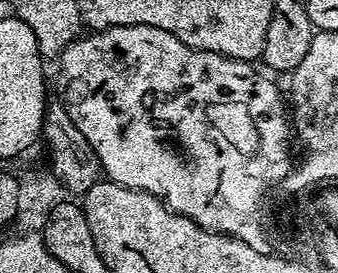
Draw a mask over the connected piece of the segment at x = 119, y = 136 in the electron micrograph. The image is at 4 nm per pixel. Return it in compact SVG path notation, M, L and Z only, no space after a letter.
M149 25L136 27L108 27L98 33L87 33L68 45L63 54L58 56L57 63L63 70L63 79L67 82L66 109L72 119L72 125L81 131L100 158L103 174L112 183L120 183L126 187L137 187L155 195L171 211L194 219L207 231L218 231L220 235L233 235L245 241L253 249L264 250L263 215L259 210L263 207L263 191L275 189L293 170L291 163L291 135L293 139L293 123L289 118L289 107L285 95L270 79L272 76L258 75L252 64L246 59L230 59L212 51L198 51L185 45L173 33L165 29L157 29Z

